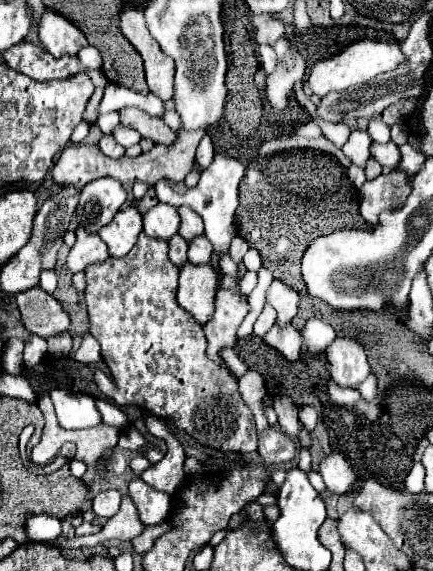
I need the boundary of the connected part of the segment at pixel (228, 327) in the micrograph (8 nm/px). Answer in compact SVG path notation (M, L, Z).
M237 264L237 288L235 290L221 290L217 294L217 310L213 314L213 322L205 324L203 330L207 334L207 340L209 340L209 356L215 360L215 362L221 362L221 348L223 346L233 346L235 344L235 332L239 328L239 324L243 322L243 318L249 314L251 306L249 306L249 298L247 294L243 294L239 290L239 282L243 280L247 268L245 264Z

